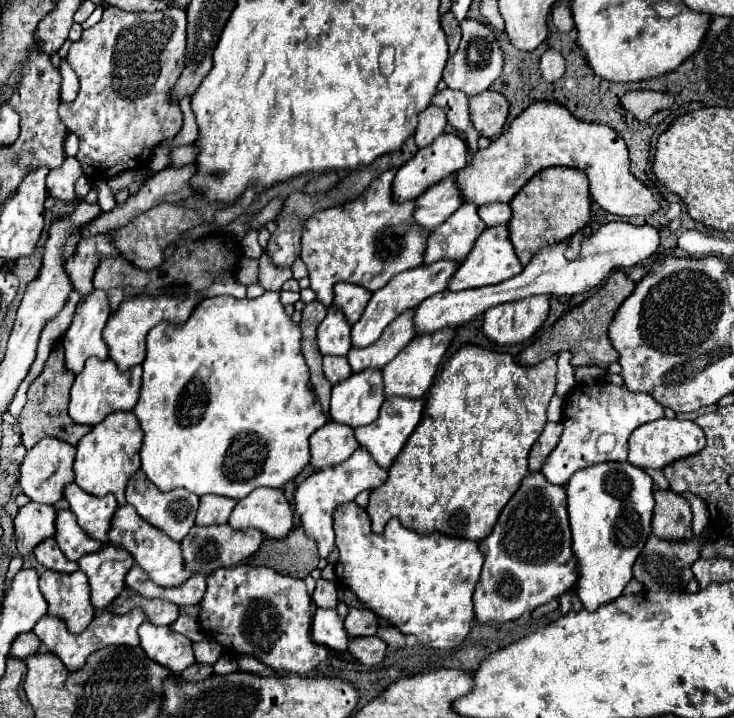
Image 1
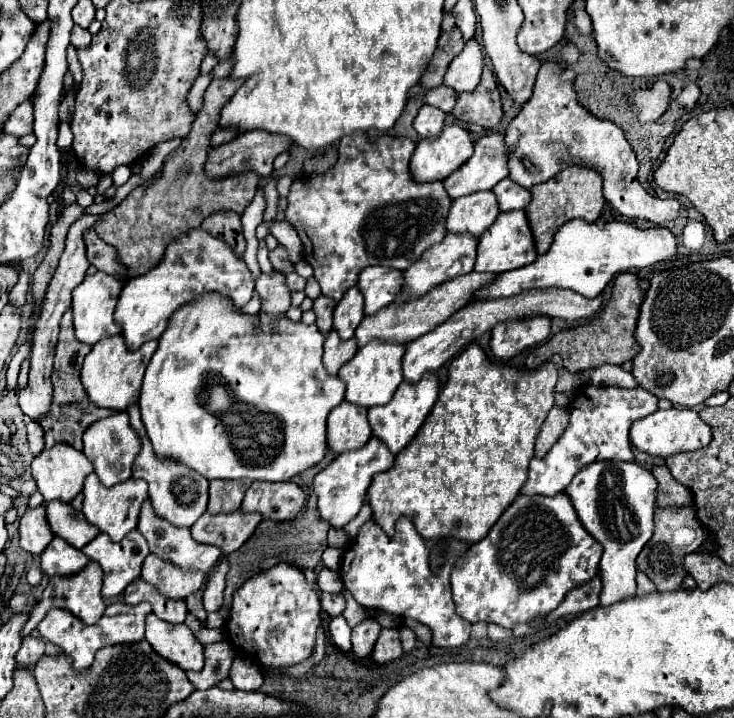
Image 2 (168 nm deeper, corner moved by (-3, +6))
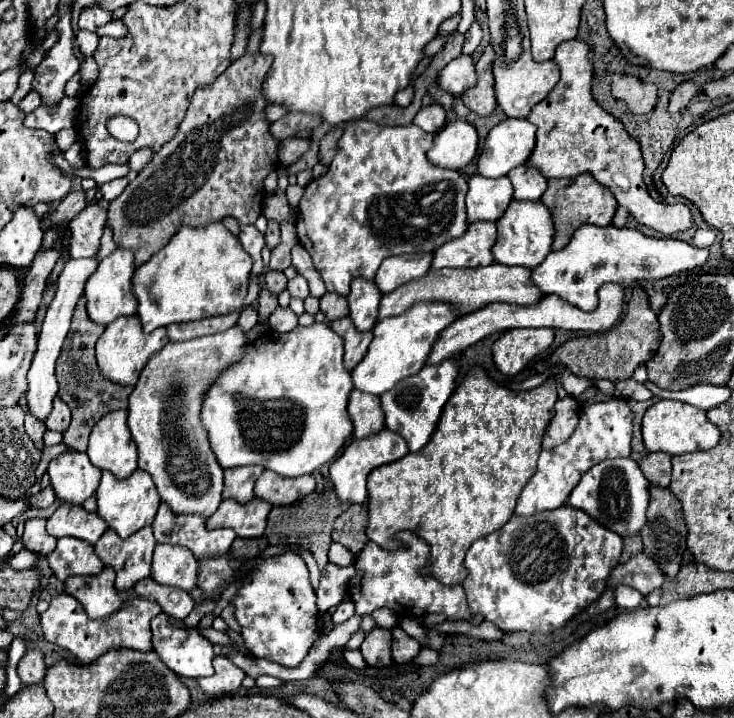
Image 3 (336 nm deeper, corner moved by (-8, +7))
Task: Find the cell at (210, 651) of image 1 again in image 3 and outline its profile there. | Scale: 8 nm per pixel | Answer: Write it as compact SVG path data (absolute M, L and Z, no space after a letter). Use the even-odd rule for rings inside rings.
M215 656L213 668L215 668L215 674L211 678L197 678L197 684L201 686L201 690L213 698L231 694L241 686L241 680L245 678L245 672L225 656Z

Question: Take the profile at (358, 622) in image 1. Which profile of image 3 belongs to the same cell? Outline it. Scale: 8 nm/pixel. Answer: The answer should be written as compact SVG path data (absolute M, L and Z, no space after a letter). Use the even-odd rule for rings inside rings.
M373 628L361 644L361 654L369 666L391 664L391 632L385 628Z

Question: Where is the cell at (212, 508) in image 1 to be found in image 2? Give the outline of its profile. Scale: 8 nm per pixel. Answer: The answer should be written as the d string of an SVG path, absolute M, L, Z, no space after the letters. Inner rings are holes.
M250 479L210 481L208 513L232 513L232 511L240 509L240 503L242 503L248 487L250 487Z

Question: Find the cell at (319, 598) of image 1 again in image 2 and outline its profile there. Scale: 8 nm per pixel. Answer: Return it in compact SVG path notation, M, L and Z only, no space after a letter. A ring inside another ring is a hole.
M322 593L322 609L332 617L332 615L342 615L346 609L346 601L344 595L330 595L330 593Z

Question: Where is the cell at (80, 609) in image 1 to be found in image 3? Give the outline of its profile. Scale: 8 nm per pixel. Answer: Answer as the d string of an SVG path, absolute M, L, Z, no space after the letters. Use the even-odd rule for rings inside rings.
M103 568L103 572L99 574L67 578L65 594L81 602L87 616L97 620L117 612L123 604L113 582L115 582L115 572L111 568Z

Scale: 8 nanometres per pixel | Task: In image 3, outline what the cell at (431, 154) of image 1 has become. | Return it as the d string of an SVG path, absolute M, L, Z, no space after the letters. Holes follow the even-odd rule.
M455 120L435 134L435 142L427 152L427 158L439 168L461 170L473 160L475 154L477 130L467 120Z

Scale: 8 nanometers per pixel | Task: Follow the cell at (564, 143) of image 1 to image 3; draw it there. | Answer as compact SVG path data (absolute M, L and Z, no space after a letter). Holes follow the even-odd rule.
M569 40L557 46L553 60L561 70L561 80L527 116L527 120L537 126L537 142L527 166L539 170L547 180L575 178L583 172L593 174L599 184L609 186L619 206L627 208L639 224L655 228L665 236L675 236L677 232L691 228L691 212L685 204L663 204L649 196L641 176L645 164L639 142L627 134L621 120L605 112L591 96L593 64L587 54L589 46L579 40Z

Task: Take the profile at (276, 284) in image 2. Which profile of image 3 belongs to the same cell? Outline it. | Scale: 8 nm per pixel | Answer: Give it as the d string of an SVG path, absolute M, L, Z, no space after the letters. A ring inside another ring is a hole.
M277 306L269 318L269 326L277 332L287 332L297 326L297 314L289 306Z

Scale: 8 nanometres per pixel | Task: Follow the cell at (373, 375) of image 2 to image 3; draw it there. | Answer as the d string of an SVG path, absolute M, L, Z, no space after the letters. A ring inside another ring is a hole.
M421 302L415 304L407 314L401 314L399 318L385 318L383 322L375 324L373 328L373 342L369 344L367 354L363 360L353 368L353 384L357 390L381 396L383 392L393 390L393 386L419 372L425 364L425 358L431 350L431 344L435 342L437 334L449 326L457 318L457 312L449 308L445 302Z

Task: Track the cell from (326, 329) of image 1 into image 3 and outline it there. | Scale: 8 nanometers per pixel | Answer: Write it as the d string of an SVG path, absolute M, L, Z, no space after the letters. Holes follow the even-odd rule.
M357 278L355 282L351 282L351 292L347 300L349 300L349 318L353 326L359 332L371 330L375 324L375 310L379 308L379 300L381 300L375 282Z

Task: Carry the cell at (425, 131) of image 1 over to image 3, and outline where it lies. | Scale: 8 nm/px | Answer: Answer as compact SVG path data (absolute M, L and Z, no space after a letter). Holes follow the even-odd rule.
M433 104L433 106L423 106L413 124L417 124L421 130L425 132L431 132L431 134L437 134L445 124L447 124L447 118L445 118L445 110L439 106L439 104Z

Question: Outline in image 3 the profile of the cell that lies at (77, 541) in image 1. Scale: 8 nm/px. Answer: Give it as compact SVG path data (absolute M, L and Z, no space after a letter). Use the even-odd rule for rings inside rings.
M63 502L47 520L47 532L51 536L55 538L71 536L85 540L89 544L95 544L105 530L107 530L107 522L103 522L103 518L99 518L97 514L87 512L79 504Z

